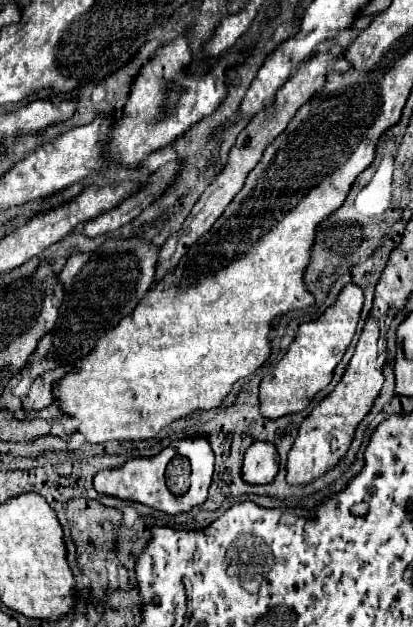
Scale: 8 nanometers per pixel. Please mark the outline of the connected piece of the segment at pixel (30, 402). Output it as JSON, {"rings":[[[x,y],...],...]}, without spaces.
{"rings":[[[43,372],[41,376],[37,376],[31,384],[29,394],[21,396],[21,408],[25,412],[33,412],[53,404],[53,384],[55,384],[55,372]]]}

